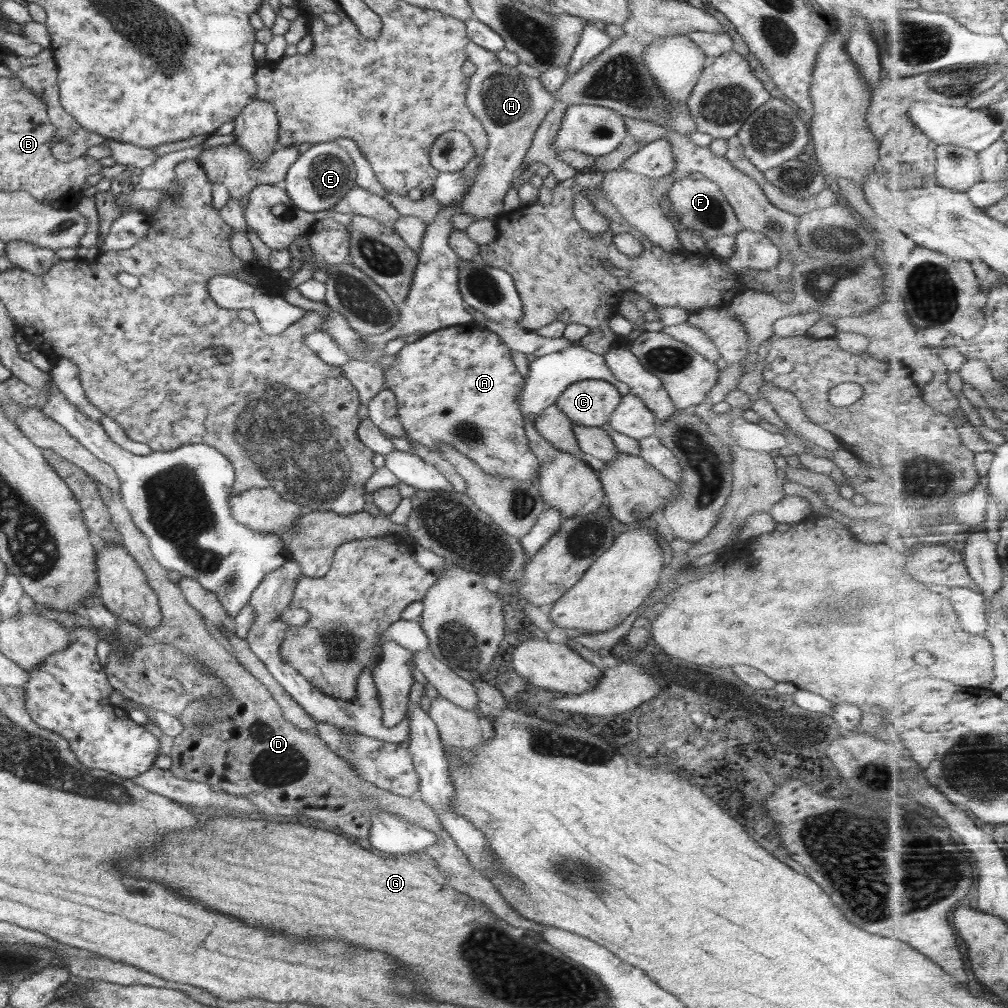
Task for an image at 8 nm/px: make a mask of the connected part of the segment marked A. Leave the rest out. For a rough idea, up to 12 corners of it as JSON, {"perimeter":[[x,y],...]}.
{"perimeter":[[472,322],[409,339],[384,375],[405,435],[486,474],[540,462],[525,379]]}

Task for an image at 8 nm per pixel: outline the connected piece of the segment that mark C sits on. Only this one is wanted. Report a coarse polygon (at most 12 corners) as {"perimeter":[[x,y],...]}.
{"perimeter":[[573,382],[555,405],[580,426],[601,427],[620,404],[609,382]]}

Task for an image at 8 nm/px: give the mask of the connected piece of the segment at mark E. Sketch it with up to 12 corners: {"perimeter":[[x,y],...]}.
{"perimeter":[[344,147],[300,153],[283,187],[293,208],[317,213],[356,186]]}

